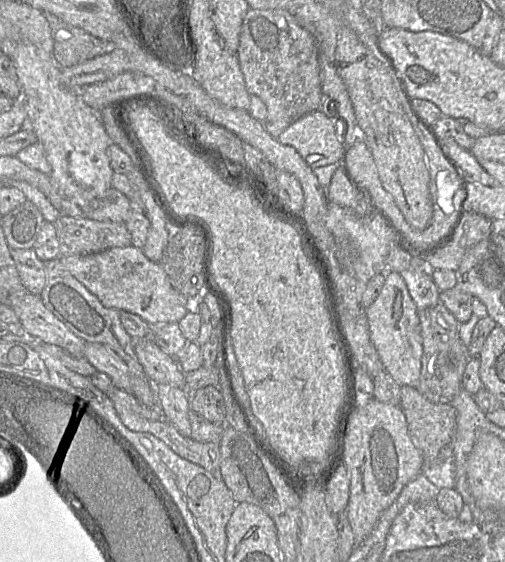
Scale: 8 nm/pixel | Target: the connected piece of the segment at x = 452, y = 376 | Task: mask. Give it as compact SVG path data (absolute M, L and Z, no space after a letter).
M440 302L433 308L419 311L423 353L420 377L415 387L434 403L451 403L462 388L462 378L469 361L468 347L459 336L459 322Z

